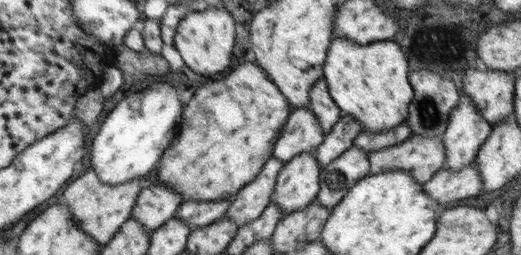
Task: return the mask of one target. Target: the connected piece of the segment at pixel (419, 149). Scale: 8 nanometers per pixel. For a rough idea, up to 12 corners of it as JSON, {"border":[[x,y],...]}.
{"border":[[411,135],[369,153],[373,175],[410,172],[422,184],[444,168],[442,135]]}

